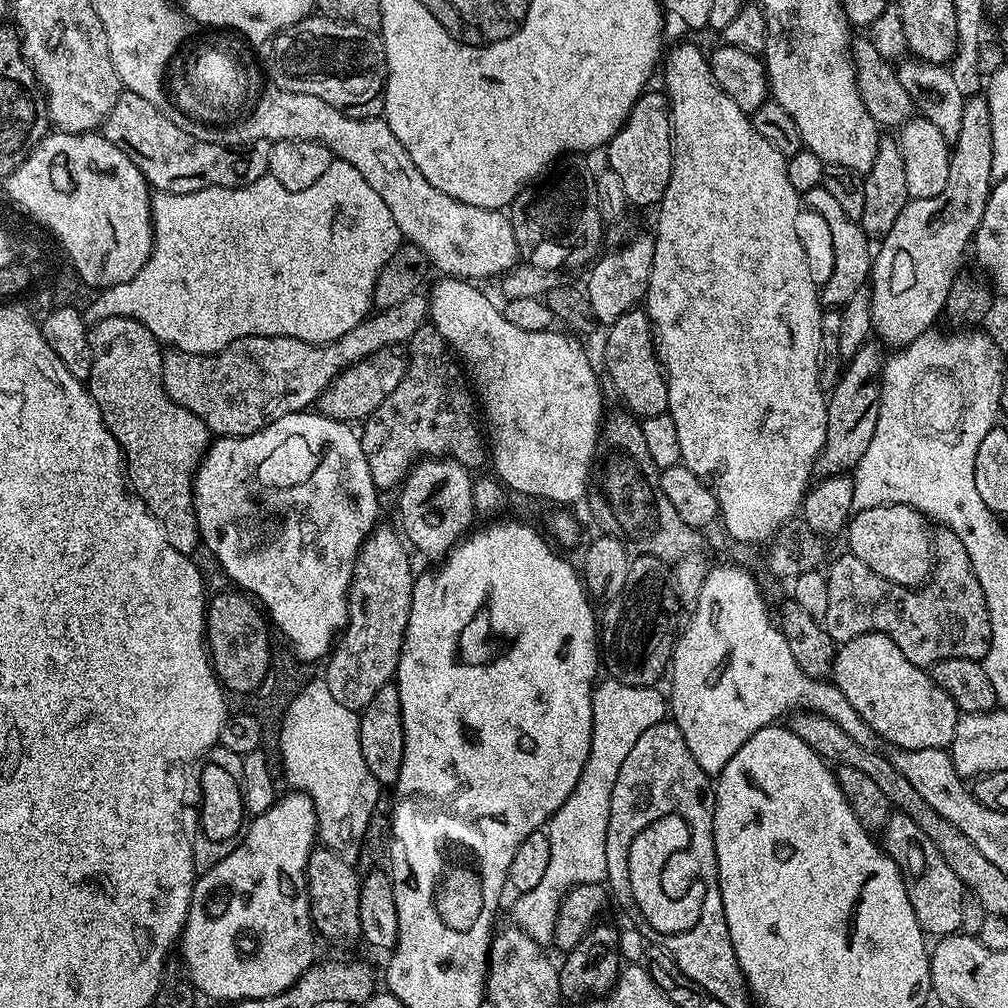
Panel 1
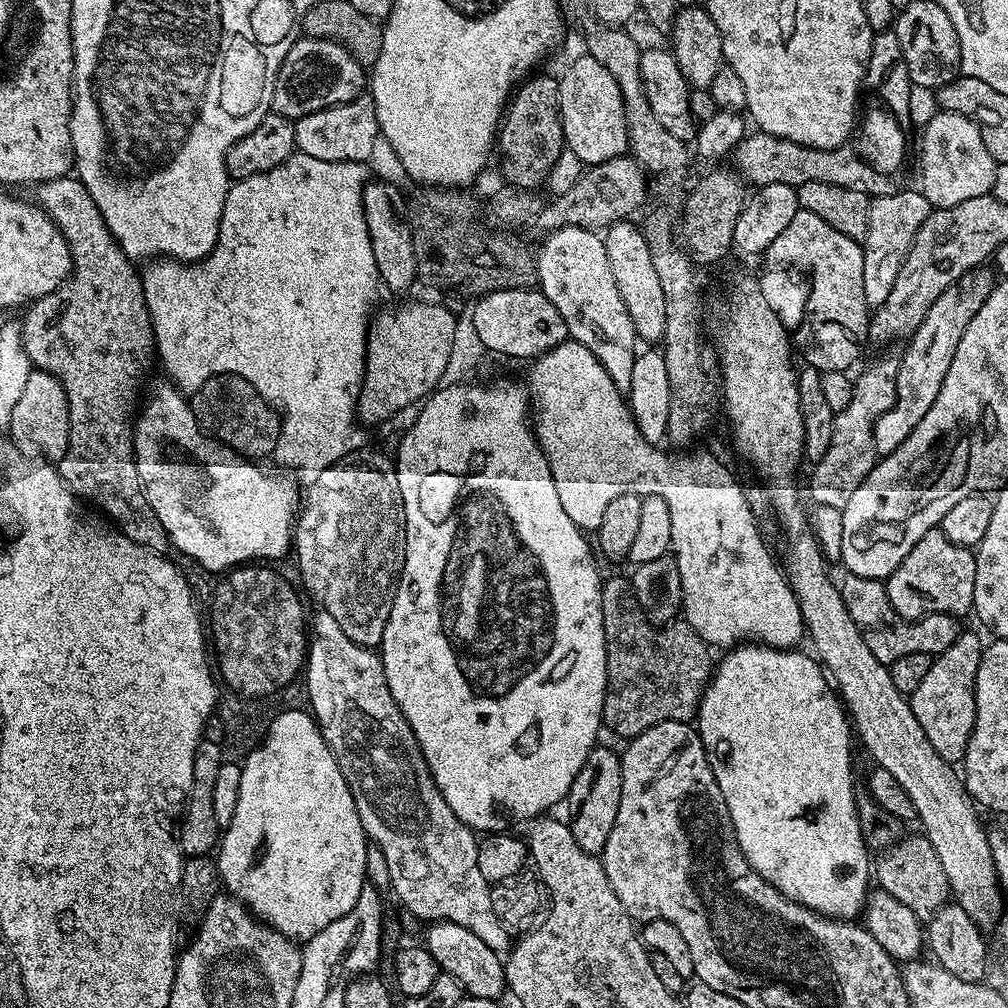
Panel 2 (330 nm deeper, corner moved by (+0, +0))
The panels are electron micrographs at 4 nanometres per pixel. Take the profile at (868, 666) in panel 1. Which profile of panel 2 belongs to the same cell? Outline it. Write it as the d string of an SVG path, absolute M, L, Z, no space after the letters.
M961 631L954 644L935 657L926 678L918 685L918 690L910 694L910 703L918 726L926 730L930 746L953 766L959 765L966 754L970 734L974 730L976 717L976 675L980 665L982 643L974 633Z

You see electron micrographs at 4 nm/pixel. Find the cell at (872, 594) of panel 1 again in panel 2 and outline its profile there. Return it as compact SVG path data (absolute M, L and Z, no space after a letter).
M851 574L845 576L845 580L838 584L842 602L846 602L846 610L850 610L854 626L858 626L866 646L870 646L870 654L874 654L878 662L891 666L905 654L926 654L935 658L952 646L960 636L962 625L957 617L945 612L935 612L920 620L903 620L890 606L885 581Z

